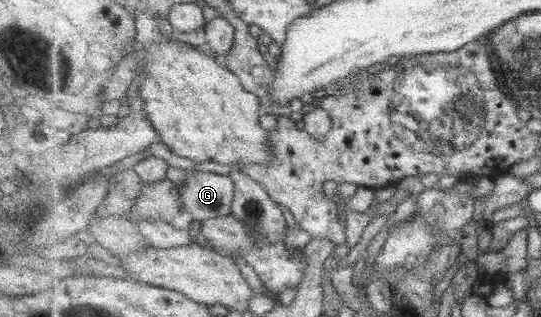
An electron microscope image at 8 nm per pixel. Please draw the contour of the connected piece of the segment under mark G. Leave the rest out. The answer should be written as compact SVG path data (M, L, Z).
M188 172L188 180L177 185L182 203L193 218L201 222L230 215L236 192L234 180L214 172Z

